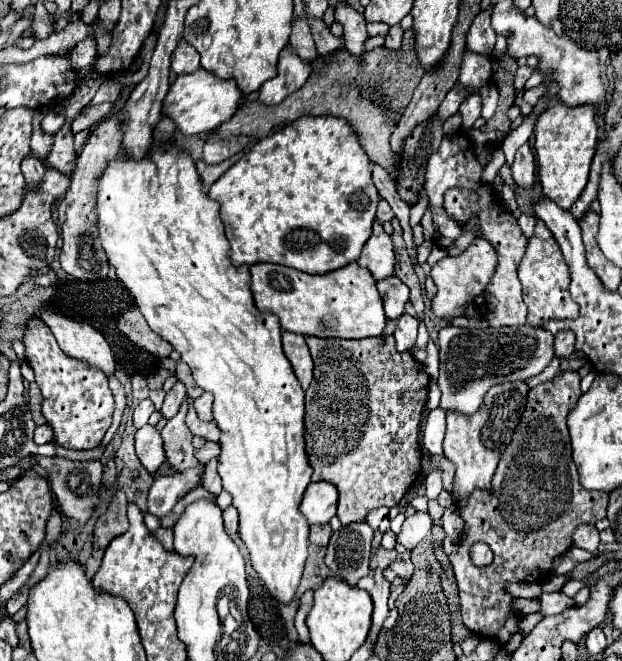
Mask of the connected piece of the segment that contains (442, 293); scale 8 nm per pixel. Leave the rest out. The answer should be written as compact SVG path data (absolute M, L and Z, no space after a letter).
M477 238L463 254L455 256L455 258L443 258L439 260L433 270L431 270L431 278L437 286L437 294L435 298L431 300L431 308L433 308L433 314L437 318L443 318L447 322L451 322L453 318L459 318L465 314L465 308L475 300L475 296L479 296L491 274L495 270L495 252L493 252L493 246L489 242L483 242L481 238Z

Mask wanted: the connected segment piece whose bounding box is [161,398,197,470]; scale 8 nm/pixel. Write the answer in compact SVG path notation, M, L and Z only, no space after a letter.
M185 398L183 404L181 404L181 408L179 408L179 412L161 430L161 436L163 436L163 442L165 442L167 462L175 470L187 470L191 466L197 466L195 448L191 446L191 432L189 432L187 424L185 424L189 402L191 400Z

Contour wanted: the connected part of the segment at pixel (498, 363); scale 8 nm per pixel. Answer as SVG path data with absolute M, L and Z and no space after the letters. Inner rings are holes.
M529 324L525 326L505 326L505 328L459 328L459 326L445 326L439 332L439 356L441 356L441 368L439 368L439 388L443 392L441 396L441 408L443 410L455 410L461 414L475 412L485 392L493 384L509 382L509 380L527 380L531 376L537 376L543 372L543 368L553 360L553 334L543 328L533 328Z

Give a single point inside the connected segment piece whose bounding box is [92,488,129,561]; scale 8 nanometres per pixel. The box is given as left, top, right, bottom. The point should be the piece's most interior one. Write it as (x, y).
(115, 522)

